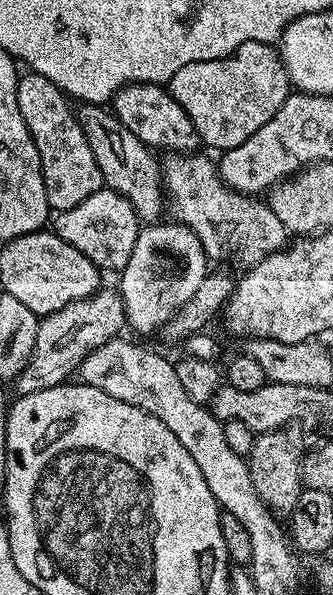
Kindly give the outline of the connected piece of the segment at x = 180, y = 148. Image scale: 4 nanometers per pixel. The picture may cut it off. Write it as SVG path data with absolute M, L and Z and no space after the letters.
M127 84L115 94L112 111L116 119L128 126L128 130L132 130L132 134L136 134L136 138L140 138L140 142L144 142L151 150L163 148L161 151L166 154L194 154L199 151L196 126L192 126L192 118L188 118L184 106L172 98L169 87L160 84Z

